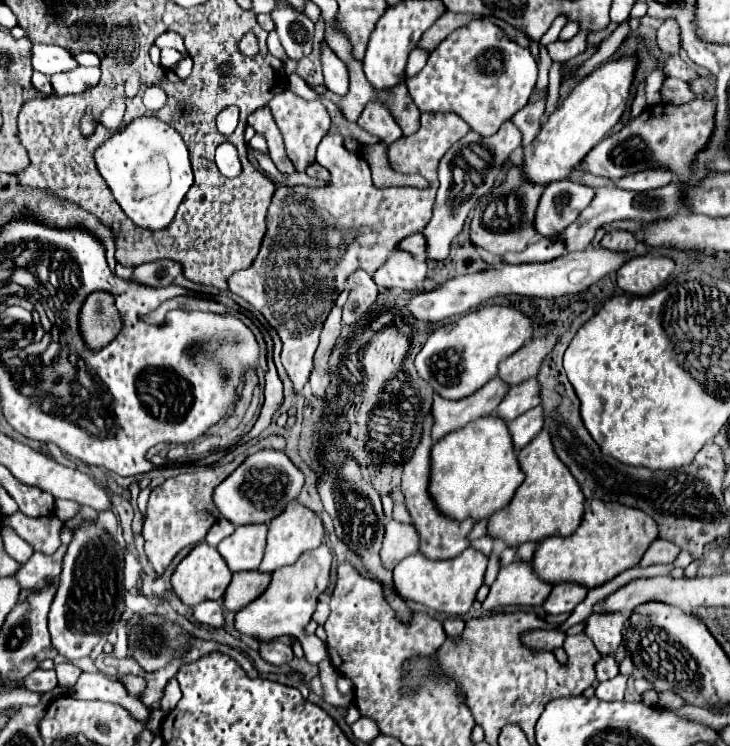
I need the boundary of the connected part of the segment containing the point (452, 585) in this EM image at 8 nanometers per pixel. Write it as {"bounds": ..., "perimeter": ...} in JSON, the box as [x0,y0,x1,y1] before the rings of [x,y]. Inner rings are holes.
{"bounds":[394,548,488,616],"perimeter":[[[466,548],[460,556],[450,560],[428,560],[422,552],[406,556],[396,568],[394,568],[394,584],[400,590],[404,598],[410,598],[418,604],[424,604],[432,610],[458,616],[466,614],[476,598],[478,588],[484,582],[484,572],[488,566],[488,556],[474,548]]]}

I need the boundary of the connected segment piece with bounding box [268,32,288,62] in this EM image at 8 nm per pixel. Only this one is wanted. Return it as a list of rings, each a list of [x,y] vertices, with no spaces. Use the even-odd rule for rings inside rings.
[[[270,32],[270,36],[268,36],[268,50],[270,50],[278,60],[282,60],[282,62],[288,60],[288,56],[286,56],[282,44],[280,44],[280,38],[276,36],[276,32]]]

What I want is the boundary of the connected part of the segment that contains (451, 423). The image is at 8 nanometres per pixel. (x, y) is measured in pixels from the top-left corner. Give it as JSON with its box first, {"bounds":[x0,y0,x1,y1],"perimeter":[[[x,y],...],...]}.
{"bounds":[432,376,508,440],"perimeter":[[[498,376],[492,378],[484,388],[476,390],[472,396],[464,400],[444,400],[442,396],[434,394],[434,404],[432,404],[432,416],[434,416],[434,426],[432,426],[432,440],[440,440],[452,430],[464,428],[468,422],[480,418],[480,416],[490,416],[502,402],[504,394],[508,392],[508,384],[504,384]]]}

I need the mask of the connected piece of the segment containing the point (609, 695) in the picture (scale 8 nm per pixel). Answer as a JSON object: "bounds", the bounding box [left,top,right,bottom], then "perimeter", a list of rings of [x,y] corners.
{"bounds":[596,674,628,702],"perimeter":[[[618,674],[612,680],[600,682],[598,688],[596,688],[596,696],[600,700],[608,700],[608,702],[622,700],[624,698],[624,690],[626,690],[626,682],[628,682],[628,676],[622,676],[622,674]]]}

